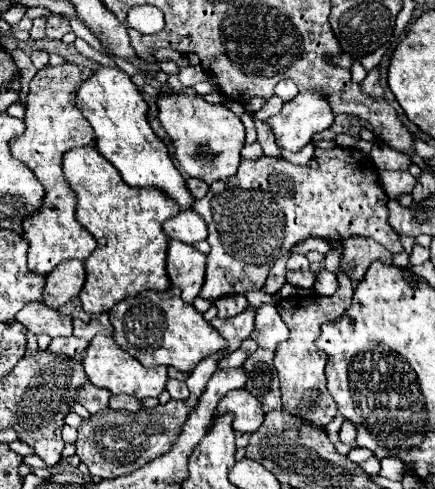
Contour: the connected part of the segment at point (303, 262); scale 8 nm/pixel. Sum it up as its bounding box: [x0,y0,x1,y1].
[286,254,310,270]

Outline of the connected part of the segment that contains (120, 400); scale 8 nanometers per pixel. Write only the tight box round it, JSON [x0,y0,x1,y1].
[110,396,142,410]

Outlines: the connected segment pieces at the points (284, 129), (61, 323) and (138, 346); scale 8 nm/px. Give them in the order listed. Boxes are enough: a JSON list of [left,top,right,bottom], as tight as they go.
[[266,90,334,152],[16,302,72,338],[108,286,228,372]]

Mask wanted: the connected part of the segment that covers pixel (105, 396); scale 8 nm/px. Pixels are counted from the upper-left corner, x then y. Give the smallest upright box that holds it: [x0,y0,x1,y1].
[78,384,110,414]

